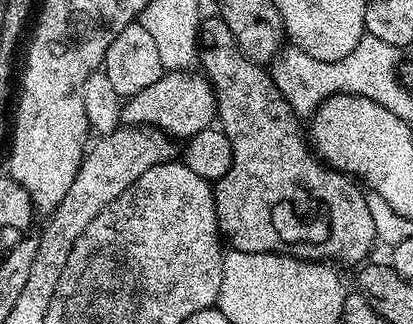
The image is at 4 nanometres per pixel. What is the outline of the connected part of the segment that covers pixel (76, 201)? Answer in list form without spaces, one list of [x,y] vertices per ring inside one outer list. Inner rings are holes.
[[[124,125],[112,135],[96,139],[87,148],[85,157],[80,162],[78,173],[74,177],[74,185],[70,185],[66,197],[62,197],[64,207],[72,207],[72,211],[100,211],[110,201],[114,201],[142,173],[156,166],[158,157],[168,157],[172,151],[173,140],[165,132],[154,127]],[[93,146],[93,147],[92,147]],[[160,155],[160,156],[156,156]]]

